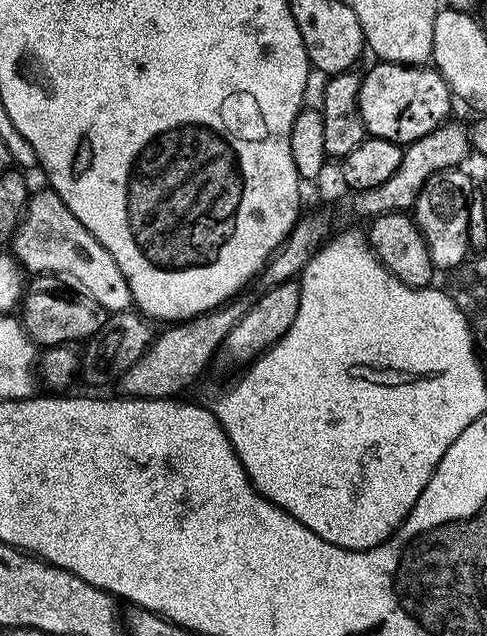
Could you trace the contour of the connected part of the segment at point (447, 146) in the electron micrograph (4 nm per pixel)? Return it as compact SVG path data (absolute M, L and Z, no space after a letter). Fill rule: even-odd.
M445 123L430 135L422 135L422 139L410 142L404 149L402 163L398 163L398 171L382 183L382 187L370 187L370 191L355 191L352 196L352 209L360 217L371 219L387 213L402 213L411 210L416 204L416 196L420 188L434 175L443 169L454 169L463 166L464 160L470 157L470 133L460 125Z

